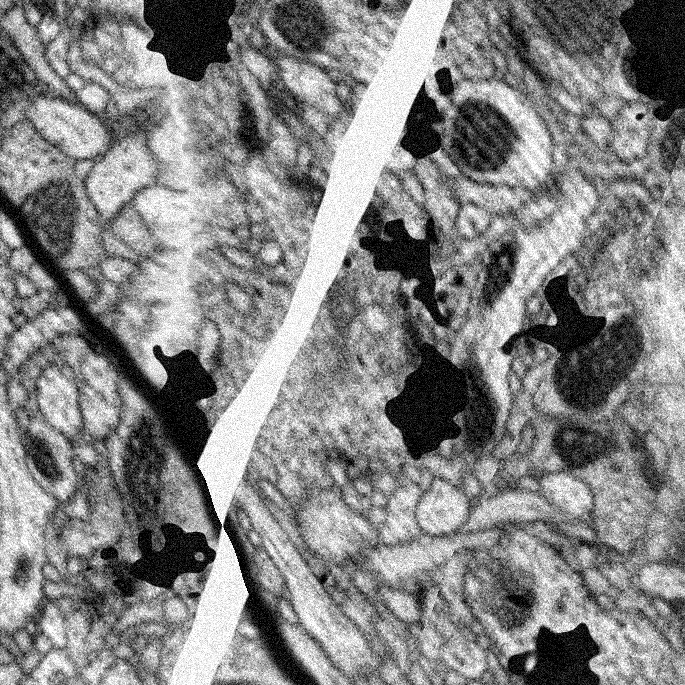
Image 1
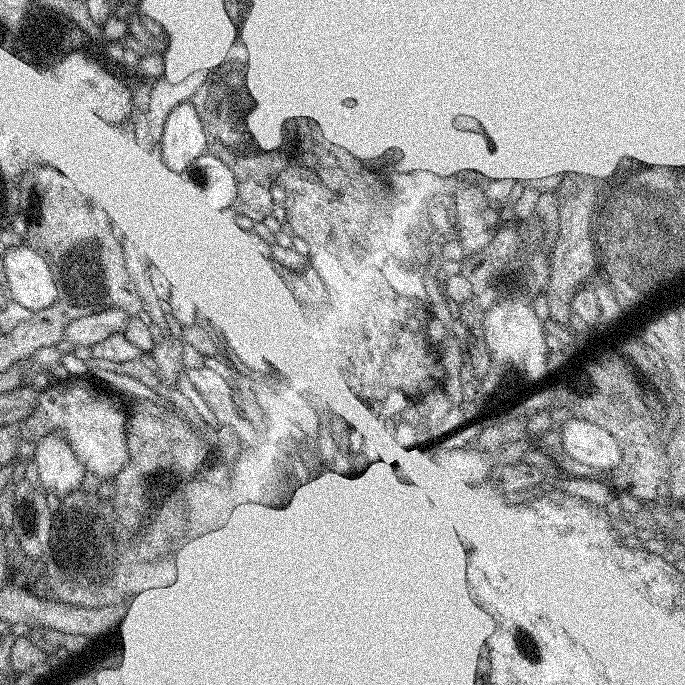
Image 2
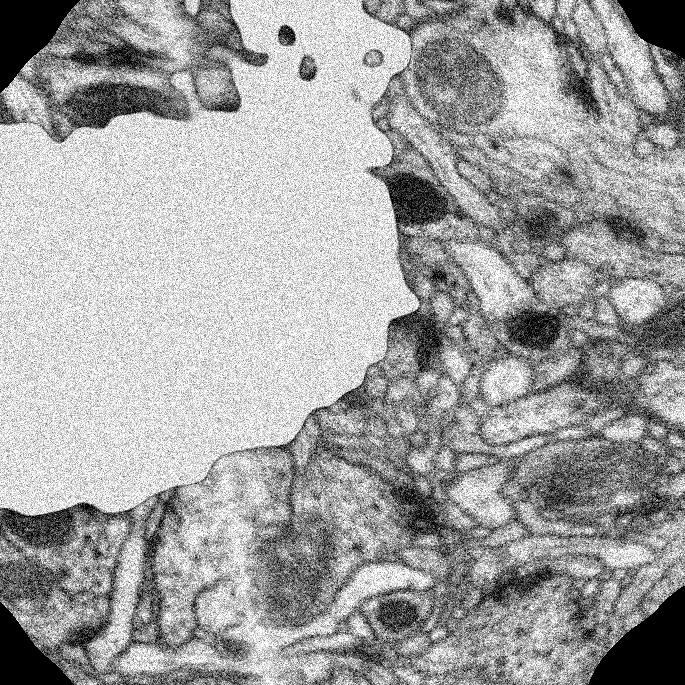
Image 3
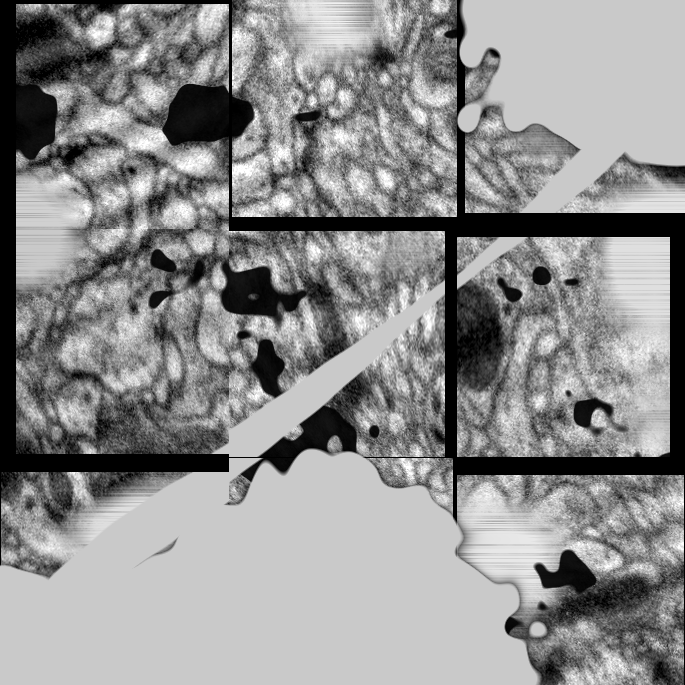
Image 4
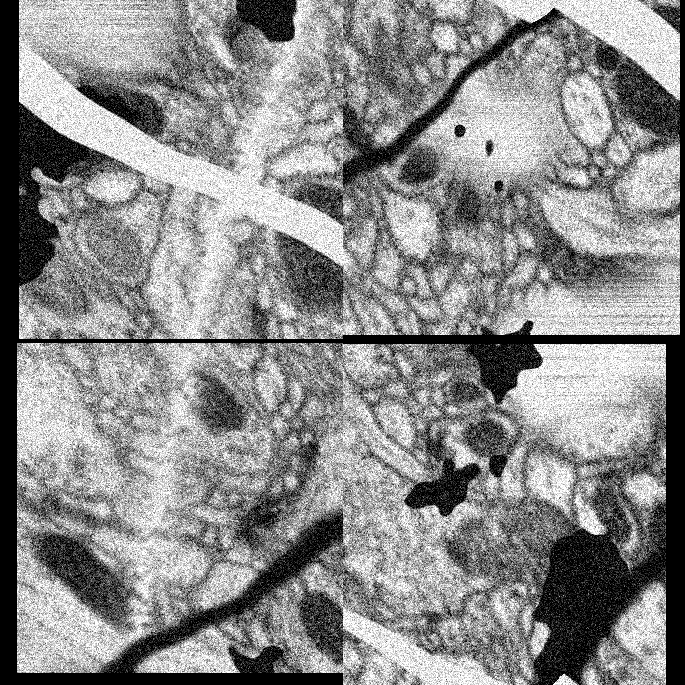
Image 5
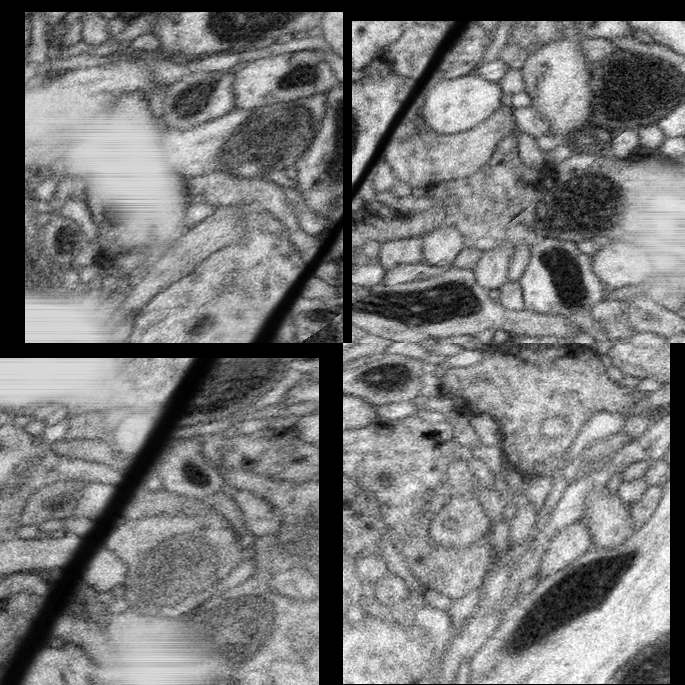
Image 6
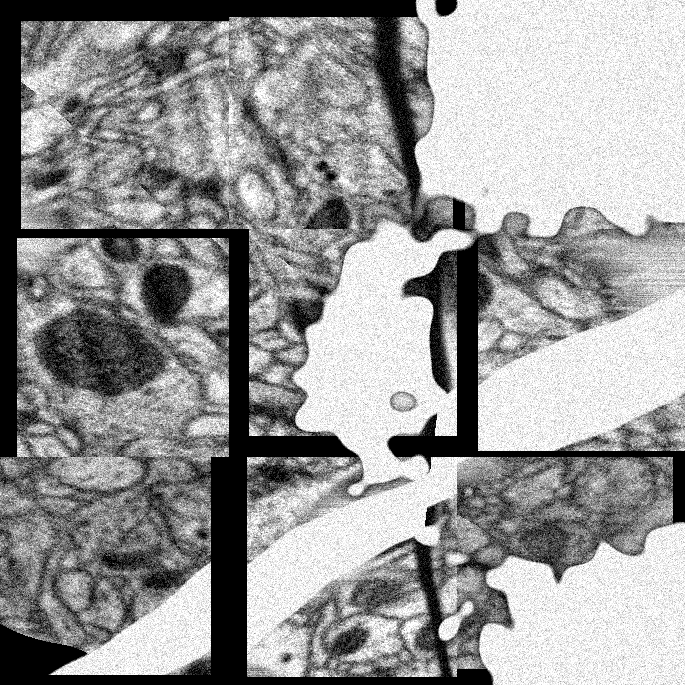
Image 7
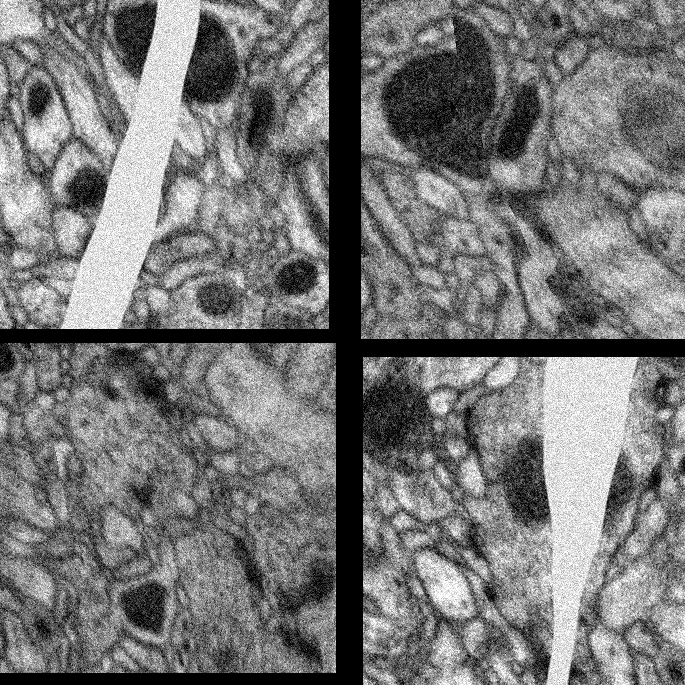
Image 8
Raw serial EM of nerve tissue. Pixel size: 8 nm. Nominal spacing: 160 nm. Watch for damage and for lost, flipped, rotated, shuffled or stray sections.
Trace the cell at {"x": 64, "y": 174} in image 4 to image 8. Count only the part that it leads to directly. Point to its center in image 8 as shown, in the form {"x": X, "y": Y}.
{"x": 448, "y": 588}

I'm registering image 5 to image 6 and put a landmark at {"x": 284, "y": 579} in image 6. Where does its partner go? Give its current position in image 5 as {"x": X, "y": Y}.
{"x": 104, "y": 332}

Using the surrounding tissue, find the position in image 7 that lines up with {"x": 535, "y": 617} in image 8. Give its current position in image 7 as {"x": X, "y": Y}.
{"x": 224, "y": 419}

